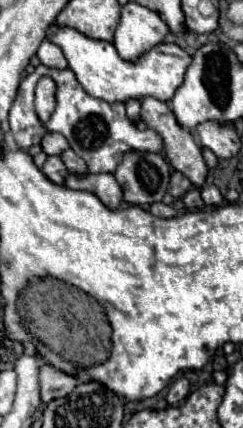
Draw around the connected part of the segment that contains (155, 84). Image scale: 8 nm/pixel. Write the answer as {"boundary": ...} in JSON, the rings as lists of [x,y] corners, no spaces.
{"boundary":[[[51,24],[47,40],[51,40],[63,50],[67,64],[75,72],[83,90],[89,96],[95,96],[107,102],[117,102],[117,100],[125,102],[129,98],[143,100],[145,96],[153,96],[167,102],[181,86],[183,74],[191,62],[191,56],[187,56],[177,44],[157,44],[151,50],[143,52],[135,62],[123,60],[111,42],[93,40],[77,32],[75,28],[59,26],[59,24]]]}

